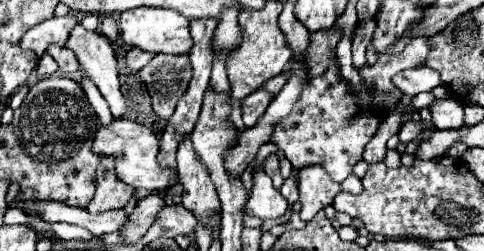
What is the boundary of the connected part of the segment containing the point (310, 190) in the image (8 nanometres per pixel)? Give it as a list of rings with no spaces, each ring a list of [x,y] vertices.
[[[306,166],[298,170],[298,178],[300,178],[298,192],[302,202],[300,218],[306,222],[312,220],[318,214],[318,210],[332,204],[338,192],[342,190],[350,194],[362,192],[362,182],[358,176],[350,174],[344,182],[332,182],[332,178],[328,178],[328,172],[322,166]]]

